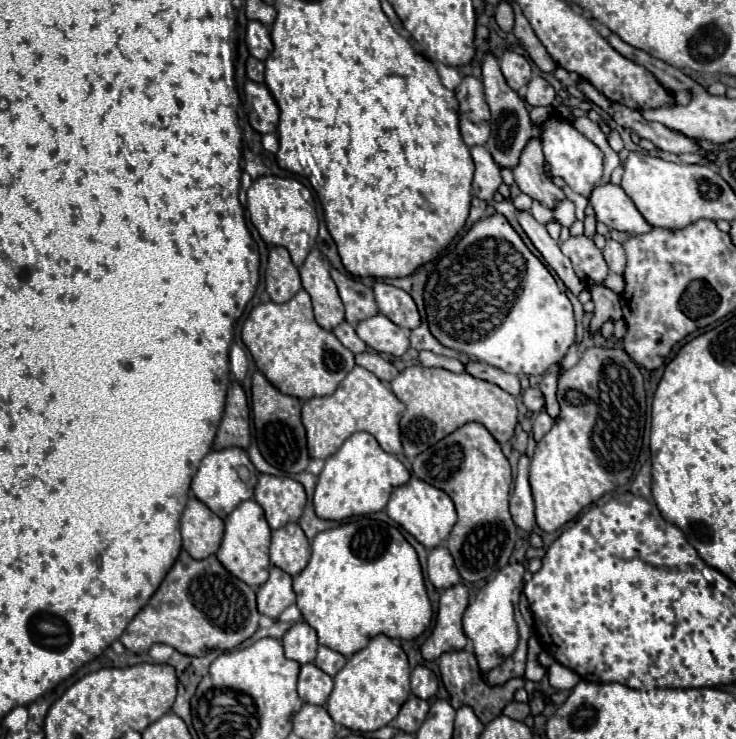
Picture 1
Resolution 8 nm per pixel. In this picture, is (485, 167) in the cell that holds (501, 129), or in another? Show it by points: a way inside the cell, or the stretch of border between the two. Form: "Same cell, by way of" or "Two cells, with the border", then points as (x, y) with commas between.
Two cells, with the border (485, 146), (487, 147), (488, 152), (490, 152), (490, 154), (492, 155), (494, 162), (496, 162), (496, 164), (501, 169)

